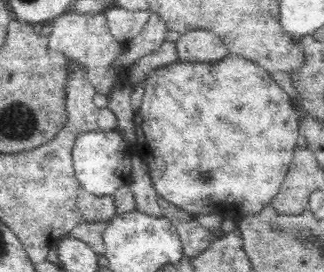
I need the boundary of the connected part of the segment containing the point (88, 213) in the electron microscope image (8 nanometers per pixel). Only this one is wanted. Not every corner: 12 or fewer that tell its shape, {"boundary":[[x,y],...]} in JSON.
{"boundary":[[82,187],[77,205],[84,222],[108,223],[117,211],[113,195]]}

